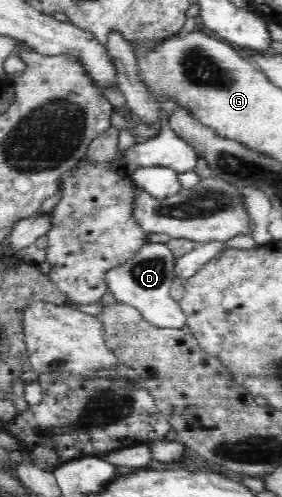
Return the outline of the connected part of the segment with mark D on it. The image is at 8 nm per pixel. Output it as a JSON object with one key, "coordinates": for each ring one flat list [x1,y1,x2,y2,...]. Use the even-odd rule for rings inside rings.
{"coordinates":[[147,242,127,263,107,271,109,293,113,293,115,301,138,309,143,319,151,325,181,329,186,324,186,314,180,308,179,302,170,296,176,260,166,243]]}

